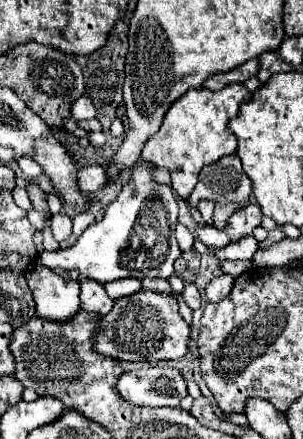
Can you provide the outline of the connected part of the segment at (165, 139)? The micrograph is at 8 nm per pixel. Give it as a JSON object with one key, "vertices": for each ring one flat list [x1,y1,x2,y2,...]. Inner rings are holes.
{"vertices":[[240,83,226,85,220,91,208,89,188,91,178,101,174,101,174,105,170,105,162,127,154,137,150,137,150,141,146,141,142,149,142,159,154,167,168,169,172,177,172,187,182,199,188,199,188,195,192,193,198,181,198,173,204,165,210,165,220,157,232,155,236,151,236,137,234,133,230,133,226,125,238,113,238,107,244,101,246,93,248,93,246,87]]}

